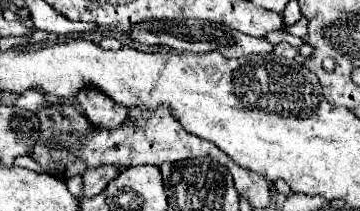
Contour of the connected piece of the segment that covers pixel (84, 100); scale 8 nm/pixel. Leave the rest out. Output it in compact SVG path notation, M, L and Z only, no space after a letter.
M83 87L75 95L75 99L83 107L83 113L87 115L87 119L97 127L113 129L115 125L121 125L127 119L127 109L123 105L117 105L101 89Z

